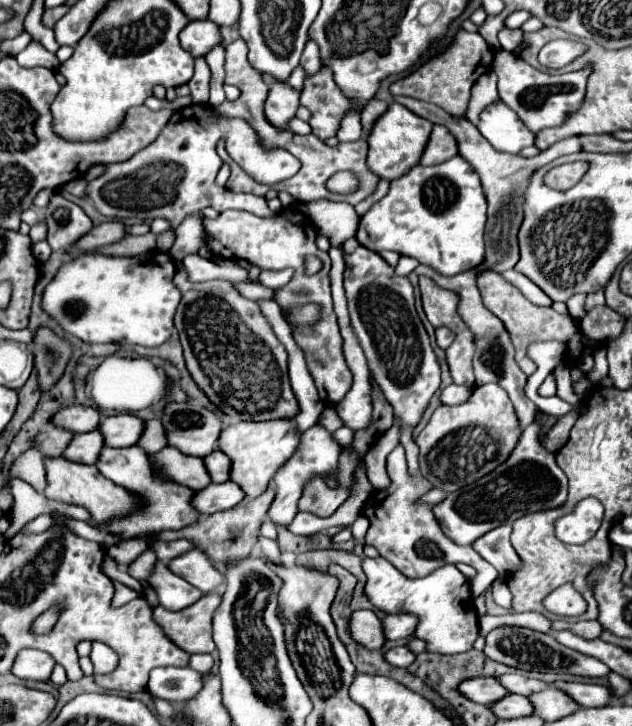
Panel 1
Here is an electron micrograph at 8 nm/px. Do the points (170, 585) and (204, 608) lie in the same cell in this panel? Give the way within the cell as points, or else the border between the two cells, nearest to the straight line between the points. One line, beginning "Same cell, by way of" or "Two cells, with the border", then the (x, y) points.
Two cells, with the border (160, 605), (168, 610), (183, 610), (195, 604), (203, 596), (203, 593)

